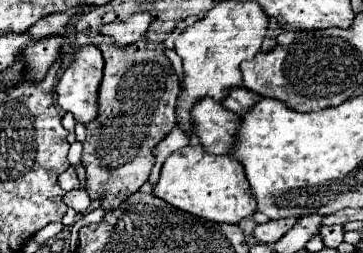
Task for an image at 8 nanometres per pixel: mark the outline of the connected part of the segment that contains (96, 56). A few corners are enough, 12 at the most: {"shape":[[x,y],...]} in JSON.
{"shape":[[79,47],[57,83],[75,121],[97,115],[103,55]]}

